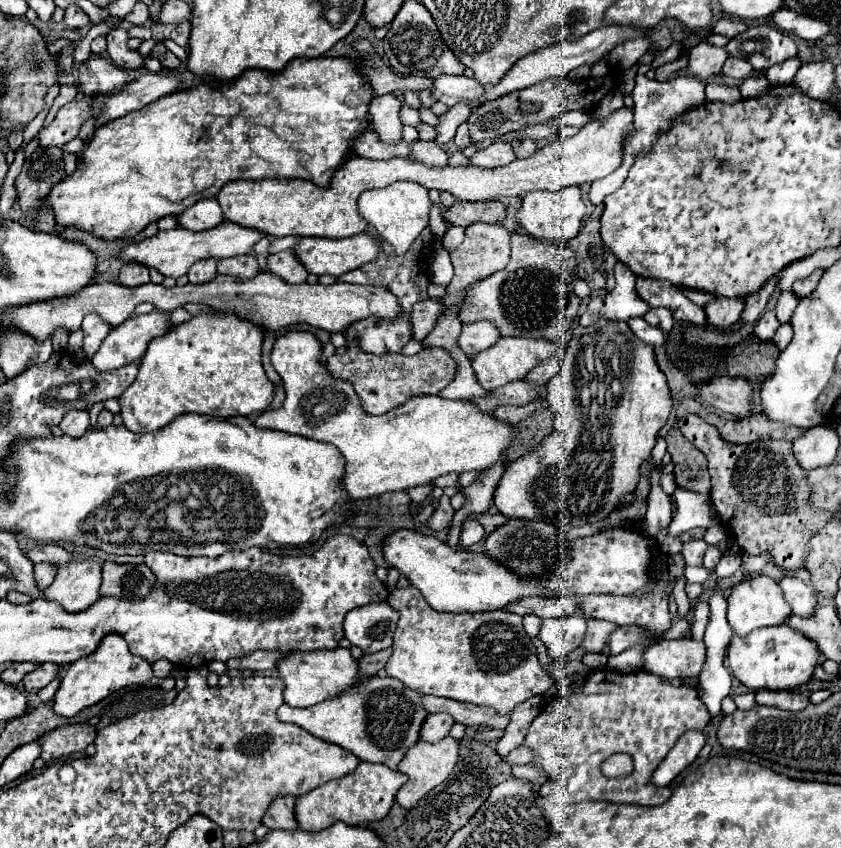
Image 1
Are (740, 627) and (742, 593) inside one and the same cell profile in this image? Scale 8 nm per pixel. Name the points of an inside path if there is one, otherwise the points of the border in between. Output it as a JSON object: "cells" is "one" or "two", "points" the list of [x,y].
{"cells":"one","points":[[739,609]]}

